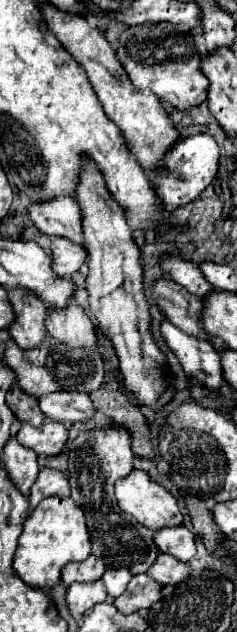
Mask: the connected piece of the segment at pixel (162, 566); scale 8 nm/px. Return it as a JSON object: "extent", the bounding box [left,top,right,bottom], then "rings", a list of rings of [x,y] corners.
{"extent":[148,554,192,586],"rings":[[[158,554],[154,566],[148,570],[148,574],[154,580],[158,580],[160,584],[172,584],[172,586],[188,582],[192,576],[190,566],[186,562],[178,564],[178,560],[170,554]]]}

